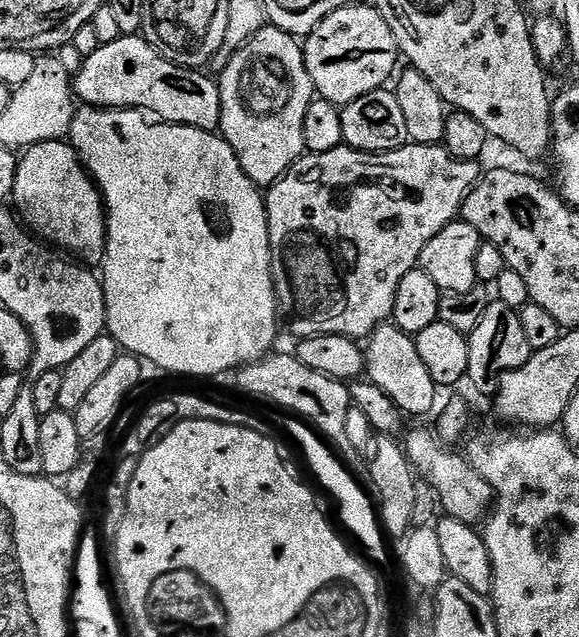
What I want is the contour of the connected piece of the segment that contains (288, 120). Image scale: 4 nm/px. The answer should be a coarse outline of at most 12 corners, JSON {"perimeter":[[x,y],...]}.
{"perimeter":[[267,23],[217,77],[221,135],[270,187],[304,156],[302,44]]}

